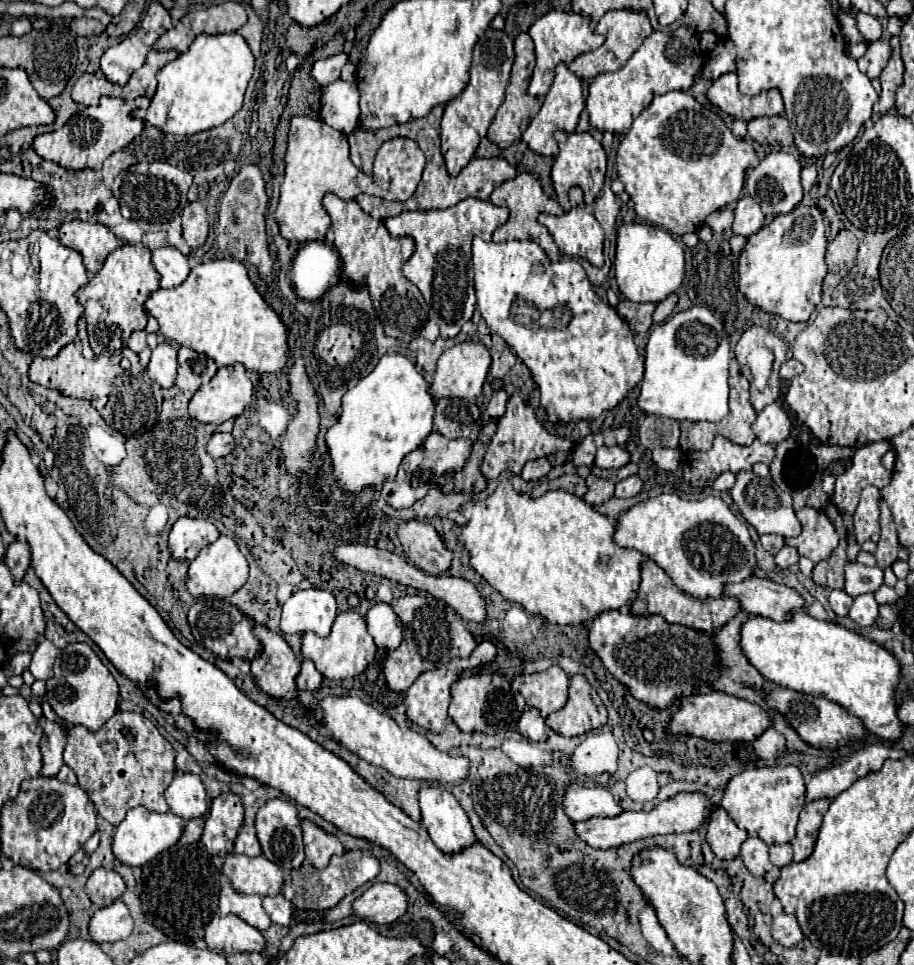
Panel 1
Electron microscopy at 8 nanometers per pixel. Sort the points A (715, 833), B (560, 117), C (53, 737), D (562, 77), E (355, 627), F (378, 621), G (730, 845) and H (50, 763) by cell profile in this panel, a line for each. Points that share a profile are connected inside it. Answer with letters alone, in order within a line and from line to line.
A G
B D
C H
E
F

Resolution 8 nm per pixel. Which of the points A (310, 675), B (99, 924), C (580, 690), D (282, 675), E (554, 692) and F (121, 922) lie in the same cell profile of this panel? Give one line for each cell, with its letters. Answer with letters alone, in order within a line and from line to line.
A
B F
C
D
E

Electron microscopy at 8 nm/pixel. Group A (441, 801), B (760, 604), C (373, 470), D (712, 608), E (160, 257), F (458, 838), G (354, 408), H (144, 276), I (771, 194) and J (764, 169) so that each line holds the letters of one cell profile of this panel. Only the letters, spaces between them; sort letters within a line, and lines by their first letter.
A F
B
C G
D
E
H
I J

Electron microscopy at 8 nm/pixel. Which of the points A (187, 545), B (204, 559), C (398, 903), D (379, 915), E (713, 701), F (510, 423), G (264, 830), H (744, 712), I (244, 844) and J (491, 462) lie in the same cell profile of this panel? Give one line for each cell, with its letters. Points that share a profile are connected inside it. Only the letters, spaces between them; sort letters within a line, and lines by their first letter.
A
B
C D
E H
F J
G
I

